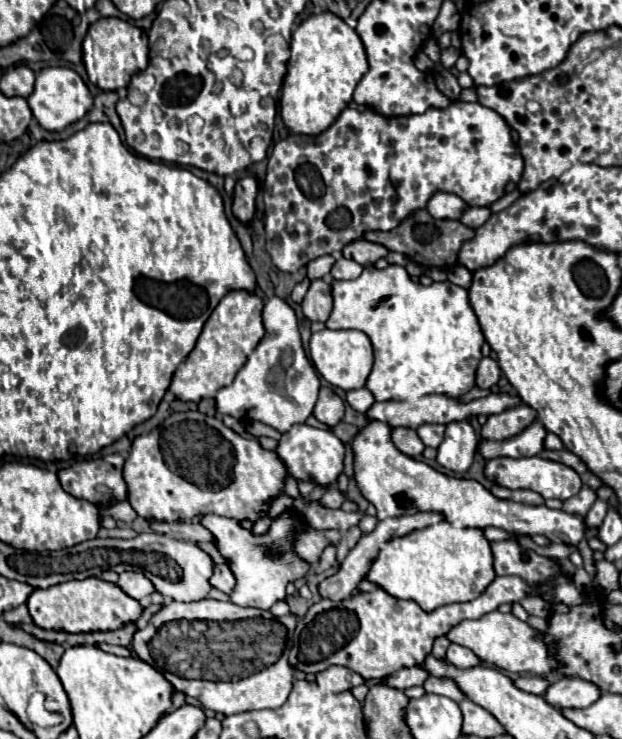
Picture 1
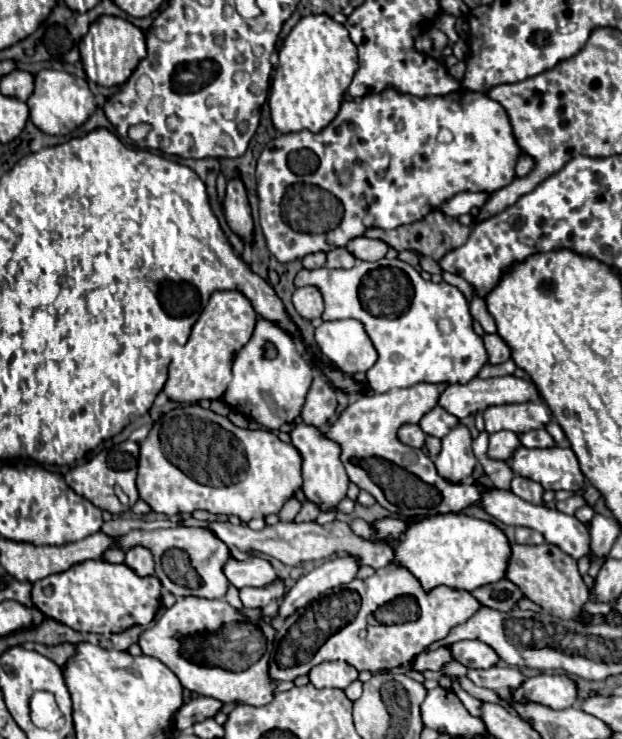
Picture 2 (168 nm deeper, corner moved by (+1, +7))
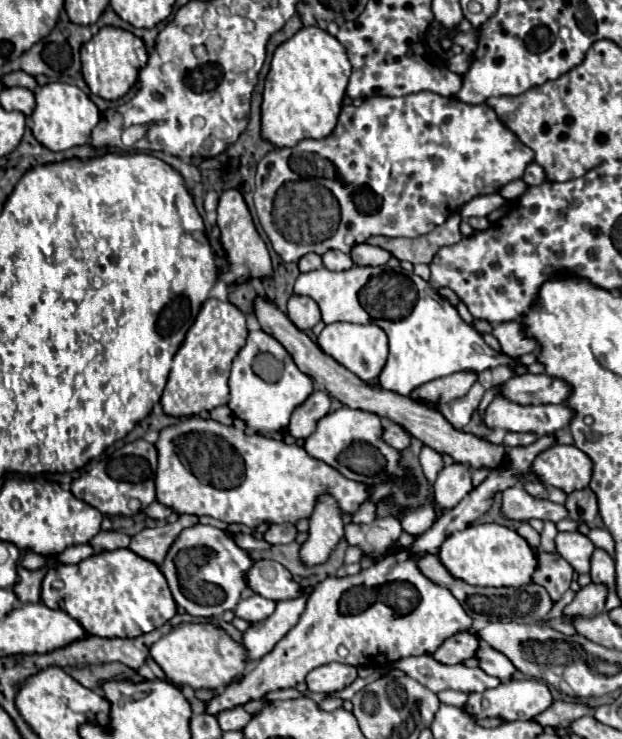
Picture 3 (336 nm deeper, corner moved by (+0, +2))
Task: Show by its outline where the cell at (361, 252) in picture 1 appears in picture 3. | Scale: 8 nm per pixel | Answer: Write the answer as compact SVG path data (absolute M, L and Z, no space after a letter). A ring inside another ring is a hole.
M355 245L353 251L351 251L351 257L353 257L353 263L355 265L371 265L371 267L377 267L377 265L385 265L391 255L381 249L381 247L373 247L373 245Z

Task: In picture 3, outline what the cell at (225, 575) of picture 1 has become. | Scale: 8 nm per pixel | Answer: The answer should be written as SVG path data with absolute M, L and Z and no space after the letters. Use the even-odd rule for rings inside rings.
M257 561L247 575L249 587L273 601L295 599L301 595L303 587L293 579L293 575L277 561Z

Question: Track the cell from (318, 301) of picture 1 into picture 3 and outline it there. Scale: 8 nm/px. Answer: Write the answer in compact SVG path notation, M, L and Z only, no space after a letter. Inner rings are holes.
M293 295L289 299L287 317L301 331L313 329L321 321L321 313L319 313L317 303L311 297L301 297L301 295Z

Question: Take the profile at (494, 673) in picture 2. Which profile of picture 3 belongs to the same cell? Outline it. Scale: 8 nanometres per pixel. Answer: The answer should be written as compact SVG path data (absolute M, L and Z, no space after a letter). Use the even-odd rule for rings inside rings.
M433 655L419 657L403 657L387 667L403 671L407 677L419 681L433 693L455 689L463 693L481 693L485 689L497 687L501 681L497 677L487 675L483 669L465 667L465 665L443 665L435 661Z

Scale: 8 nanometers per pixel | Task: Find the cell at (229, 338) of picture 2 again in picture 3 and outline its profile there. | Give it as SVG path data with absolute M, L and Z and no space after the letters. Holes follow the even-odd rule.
M207 299L185 335L183 345L173 357L173 367L161 397L163 411L171 417L191 417L201 411L211 411L229 401L229 371L233 357L245 345L247 319L229 301Z

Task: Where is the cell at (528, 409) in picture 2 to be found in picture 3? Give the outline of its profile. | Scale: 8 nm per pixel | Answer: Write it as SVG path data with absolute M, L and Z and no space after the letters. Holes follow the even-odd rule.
M497 395L485 409L485 423L491 429L547 435L571 423L575 411L569 405L519 405Z

